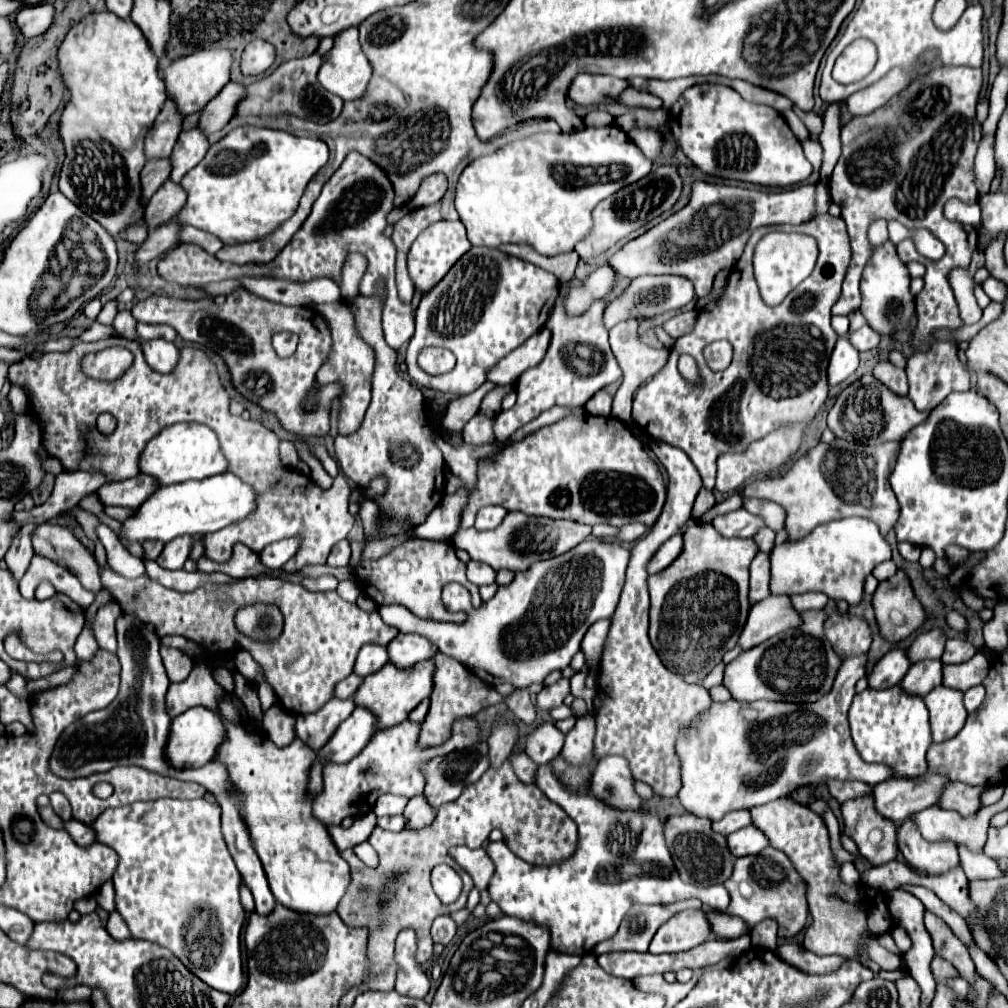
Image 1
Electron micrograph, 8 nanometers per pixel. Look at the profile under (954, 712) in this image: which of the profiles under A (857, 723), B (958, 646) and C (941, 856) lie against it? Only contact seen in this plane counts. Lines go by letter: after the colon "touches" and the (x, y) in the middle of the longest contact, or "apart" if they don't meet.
A: touches (928, 718)
B: apart
C: apart

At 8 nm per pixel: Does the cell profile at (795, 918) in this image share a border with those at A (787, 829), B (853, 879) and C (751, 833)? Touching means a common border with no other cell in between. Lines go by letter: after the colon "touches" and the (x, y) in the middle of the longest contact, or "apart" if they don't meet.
A: touches (797, 872)
B: apart
C: touches (753, 854)

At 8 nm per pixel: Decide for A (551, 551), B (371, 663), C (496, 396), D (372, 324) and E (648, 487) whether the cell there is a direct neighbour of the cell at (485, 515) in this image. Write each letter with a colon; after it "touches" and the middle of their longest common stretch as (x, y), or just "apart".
A: touches (492, 528)
B: apart
C: apart
D: apart
E: touches (487, 505)

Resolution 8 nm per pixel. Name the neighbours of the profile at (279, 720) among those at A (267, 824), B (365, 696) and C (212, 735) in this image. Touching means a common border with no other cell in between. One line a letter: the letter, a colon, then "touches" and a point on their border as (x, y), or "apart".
A: touches (274, 742)
B: apart
C: apart

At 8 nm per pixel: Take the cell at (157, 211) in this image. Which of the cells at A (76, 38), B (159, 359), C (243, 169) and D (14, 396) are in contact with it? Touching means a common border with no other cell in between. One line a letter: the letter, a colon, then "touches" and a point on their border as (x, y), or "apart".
A: touches (144, 214)
B: apart
C: touches (186, 197)
D: apart

